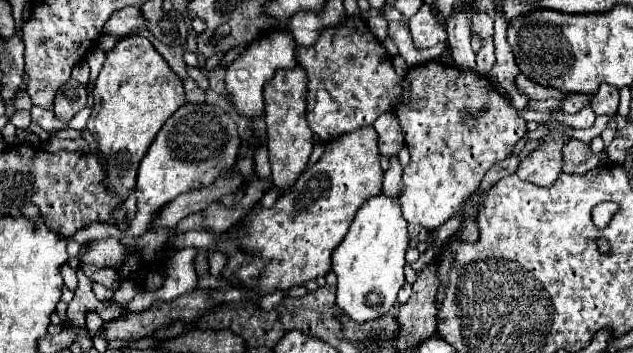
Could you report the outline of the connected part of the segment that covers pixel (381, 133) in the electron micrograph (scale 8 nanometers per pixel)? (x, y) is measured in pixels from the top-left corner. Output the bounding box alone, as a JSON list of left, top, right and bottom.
[374,112,404,158]

